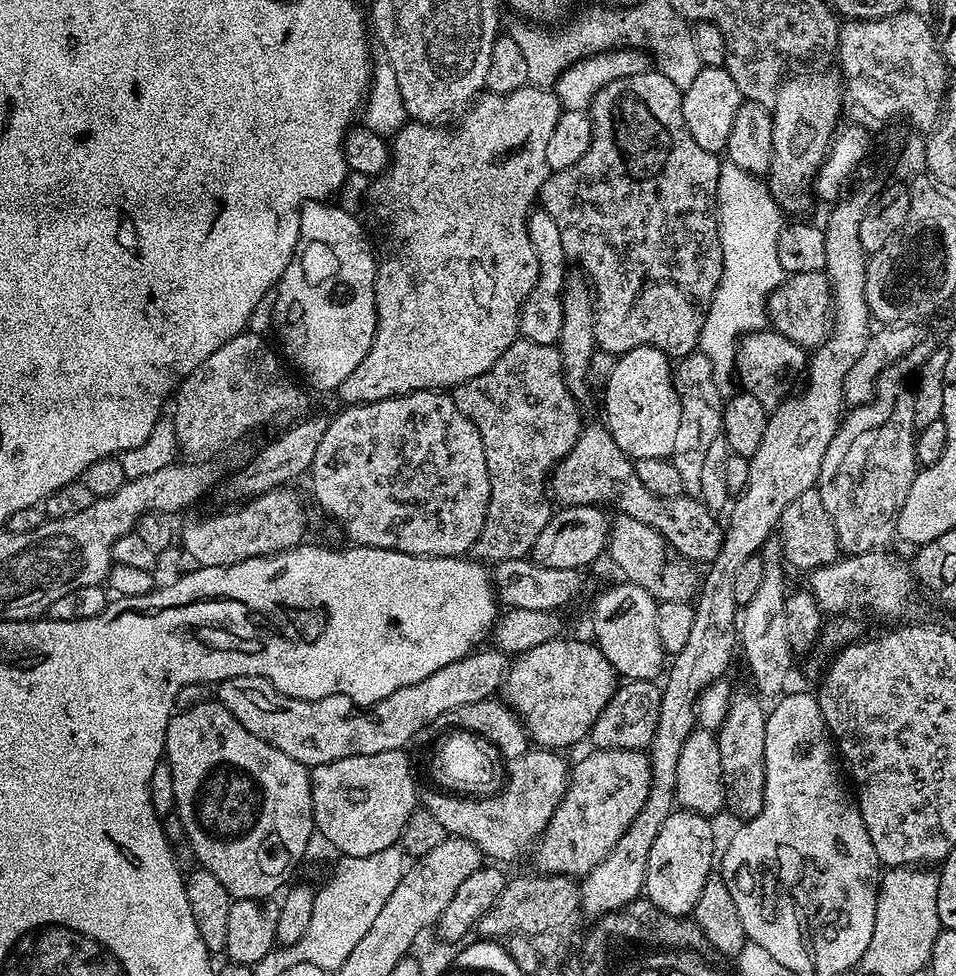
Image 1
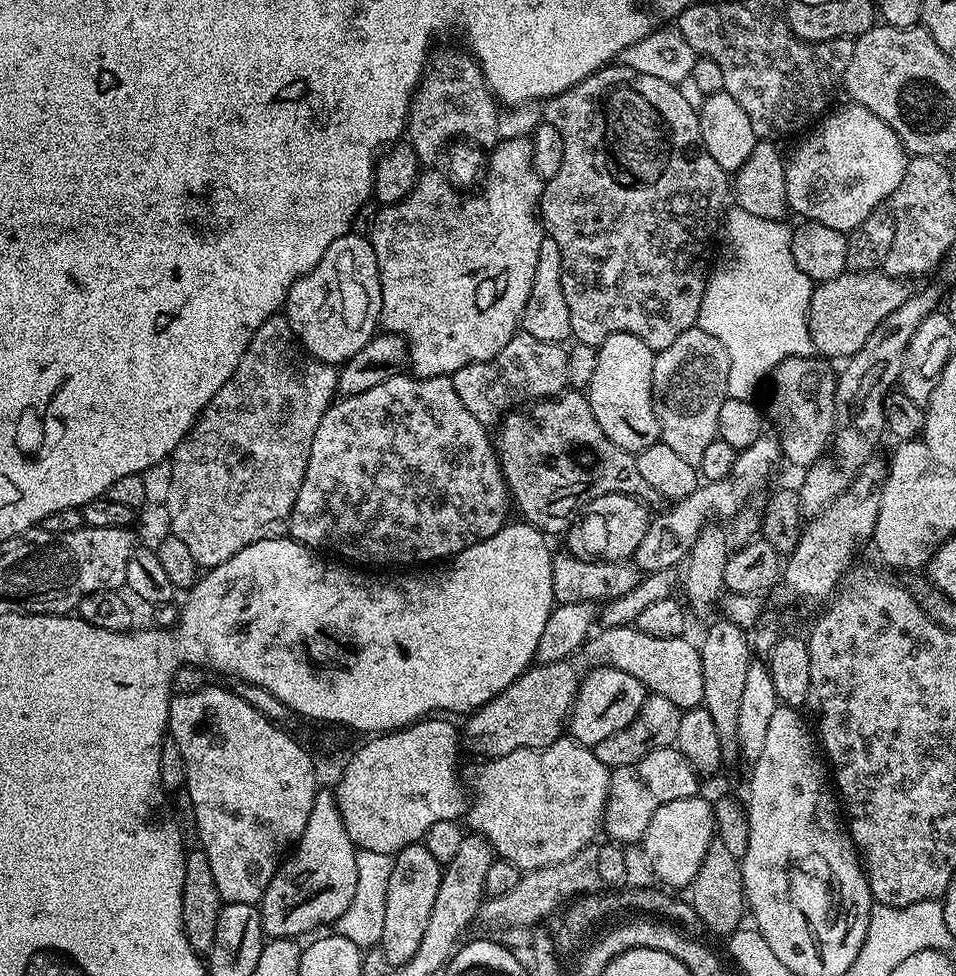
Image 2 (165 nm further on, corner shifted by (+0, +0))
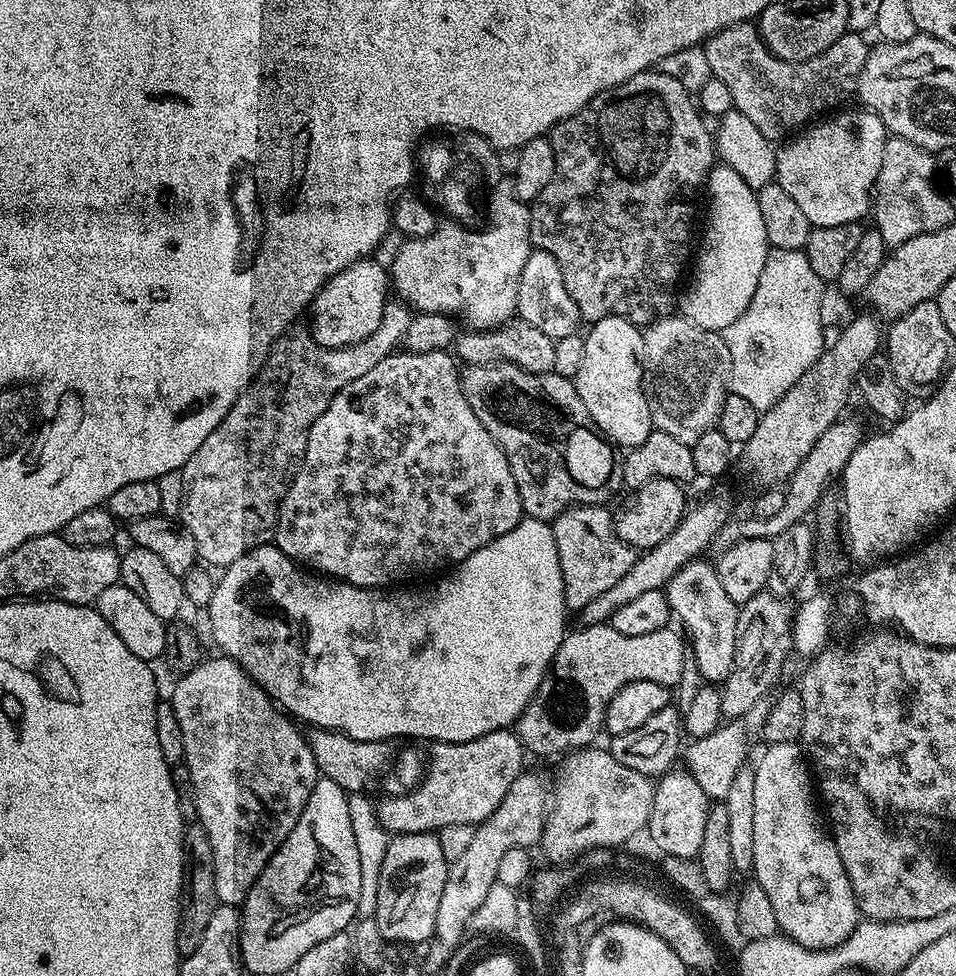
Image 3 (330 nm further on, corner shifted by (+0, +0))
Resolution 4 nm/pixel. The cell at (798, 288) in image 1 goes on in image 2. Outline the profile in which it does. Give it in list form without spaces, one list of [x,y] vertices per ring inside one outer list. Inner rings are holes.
[[[883,270],[875,272],[845,271],[829,281],[817,283],[812,289],[808,325],[812,347],[821,357],[847,358],[866,346],[866,338],[910,295],[909,285],[896,276],[887,276]]]

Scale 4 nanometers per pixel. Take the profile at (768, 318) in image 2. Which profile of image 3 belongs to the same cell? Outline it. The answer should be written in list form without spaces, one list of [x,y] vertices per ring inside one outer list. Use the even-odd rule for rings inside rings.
[[[772,248],[766,258],[766,266],[762,266],[762,278],[758,278],[758,290],[754,290],[754,298],[750,298],[750,306],[738,318],[738,322],[730,322],[722,335],[726,342],[726,350],[730,350],[732,363],[732,379],[730,391],[738,394],[738,398],[746,398],[754,410],[764,413],[806,373],[821,352],[823,346],[823,328],[825,321],[820,320],[820,307],[824,304],[826,284],[814,272],[806,254],[801,250],[778,250]]]

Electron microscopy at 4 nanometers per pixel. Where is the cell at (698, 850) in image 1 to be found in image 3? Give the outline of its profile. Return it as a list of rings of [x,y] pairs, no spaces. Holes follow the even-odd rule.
[[[676,766],[659,777],[654,787],[656,793],[646,829],[647,839],[653,840],[664,856],[699,857],[710,801],[702,786],[698,786],[698,778],[691,776],[687,767]]]

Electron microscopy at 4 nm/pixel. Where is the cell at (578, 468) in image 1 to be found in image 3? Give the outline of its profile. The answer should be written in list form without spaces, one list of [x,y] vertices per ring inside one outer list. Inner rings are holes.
[[[489,364],[465,367],[460,385],[464,387],[464,397],[466,402],[470,402],[470,410],[478,414],[478,422],[490,430],[506,454],[506,462],[510,462],[510,474],[514,474],[525,517],[551,522],[567,508],[578,504],[604,504],[616,491],[621,491],[623,463],[616,462],[613,468],[608,465],[609,441],[588,419],[586,406],[582,406],[582,398],[578,398],[576,385],[569,377],[559,376],[553,371],[534,374],[513,364]]]

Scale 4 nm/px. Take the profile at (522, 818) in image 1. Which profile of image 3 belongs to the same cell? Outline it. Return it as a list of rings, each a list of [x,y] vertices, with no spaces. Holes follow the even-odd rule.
[[[600,747],[577,748],[559,761],[561,764],[556,772],[556,784],[554,780],[554,795],[550,800],[548,818],[544,822],[544,836],[539,843],[548,859],[545,861],[572,862],[594,848],[621,846],[625,837],[631,836],[638,827],[647,829],[656,793],[653,781],[638,774],[638,770],[630,770],[630,766],[622,766],[607,747]]]

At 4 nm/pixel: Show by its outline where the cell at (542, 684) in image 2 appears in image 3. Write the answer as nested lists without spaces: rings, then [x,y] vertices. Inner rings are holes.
[[[611,623],[590,624],[580,626],[577,632],[569,631],[534,698],[517,718],[514,731],[525,749],[536,756],[560,758],[577,748],[595,745],[614,694],[622,686],[639,680],[679,685],[685,651],[685,637],[672,626],[654,630],[654,634],[633,636],[618,634]]]

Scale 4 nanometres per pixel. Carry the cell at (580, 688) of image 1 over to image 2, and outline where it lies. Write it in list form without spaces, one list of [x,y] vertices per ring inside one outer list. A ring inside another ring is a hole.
[[[607,666],[593,667],[581,679],[580,691],[576,694],[576,703],[572,705],[572,714],[566,725],[571,739],[586,745],[587,748],[595,749],[596,744],[602,742],[602,738],[610,738],[610,734],[634,722],[638,710],[642,710],[645,695],[644,684],[638,682],[634,674],[626,674],[622,670]]]

